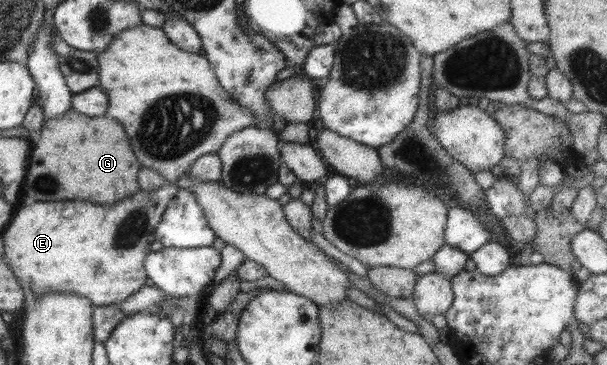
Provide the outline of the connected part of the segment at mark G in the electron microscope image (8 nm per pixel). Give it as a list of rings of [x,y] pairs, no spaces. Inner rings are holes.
[[[68,111],[66,117],[46,120],[42,125],[37,141],[32,144],[29,166],[22,182],[22,190],[36,201],[92,201],[98,205],[116,205],[124,197],[141,191],[138,182],[140,163],[132,153],[130,139],[126,137],[122,125],[108,117],[90,119],[76,111]]]

